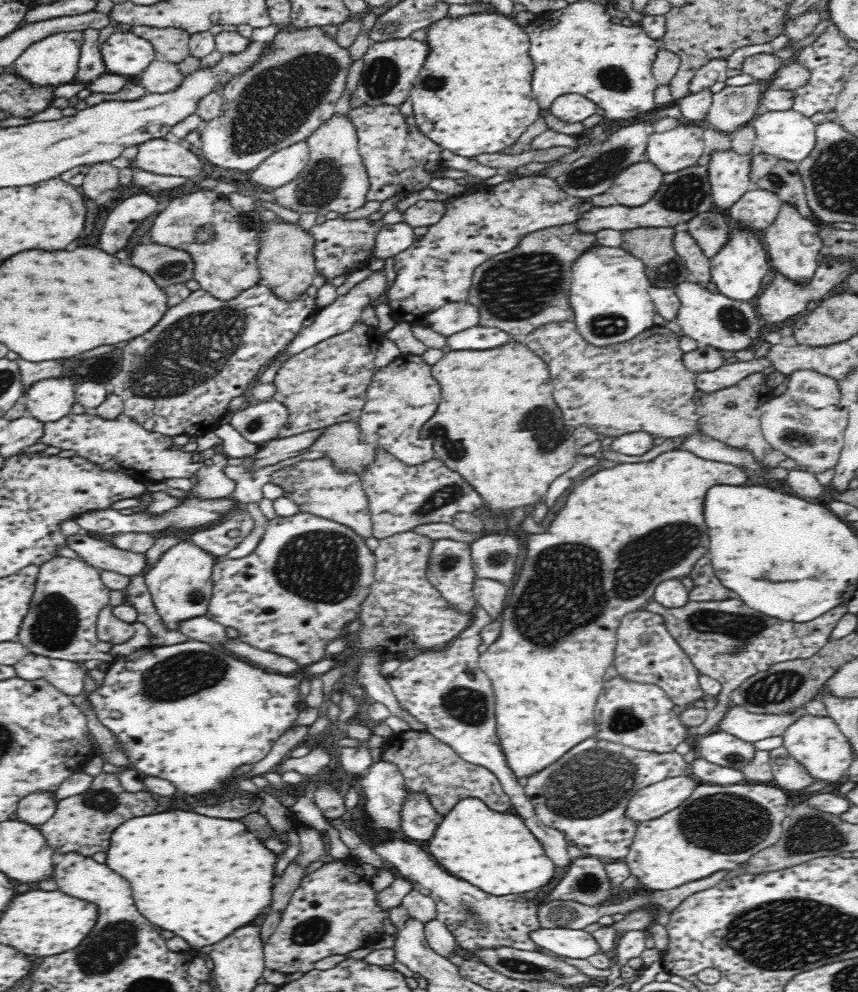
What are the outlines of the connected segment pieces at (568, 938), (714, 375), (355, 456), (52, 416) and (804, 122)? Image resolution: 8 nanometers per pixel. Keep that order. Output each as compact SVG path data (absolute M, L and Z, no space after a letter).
M538 928L530 933L530 940L558 956L588 958L598 953L592 934L568 928Z
M767 358L751 359L748 361L737 361L724 363L720 368L712 372L697 373L696 389L704 395L712 395L719 390L730 389L740 380L755 372L761 372L765 367L771 365Z
M348 422L328 427L320 440L312 444L308 451L324 451L326 456L346 471L359 472L362 468L362 456L366 458L366 450L362 448L360 441L363 437L357 422Z
M48 377L37 380L36 384L32 384L28 388L26 398L21 401L27 408L27 415L45 424L54 423L69 416L74 405L77 404L75 384L76 382L72 377Z
M794 109L783 111L767 111L754 119L753 126L756 132L756 142L764 154L777 159L799 163L804 160L815 147L816 125L810 117L804 116Z

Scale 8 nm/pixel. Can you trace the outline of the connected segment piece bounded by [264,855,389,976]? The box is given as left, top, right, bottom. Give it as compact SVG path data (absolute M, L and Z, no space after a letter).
M350 855L335 858L307 874L300 888L294 892L290 903L283 910L278 927L264 943L264 962L266 967L284 973L287 976L293 972L308 972L314 968L314 963L326 956L348 954L357 948L366 948L372 940L385 933L384 919L389 918L389 911L376 905L377 892L371 888L368 879L357 872L358 861Z

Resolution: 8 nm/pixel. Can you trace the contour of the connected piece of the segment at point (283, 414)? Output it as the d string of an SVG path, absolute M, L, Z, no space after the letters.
M265 400L240 412L237 410L231 426L246 442L262 445L280 432L288 418L289 413L284 405L274 400Z

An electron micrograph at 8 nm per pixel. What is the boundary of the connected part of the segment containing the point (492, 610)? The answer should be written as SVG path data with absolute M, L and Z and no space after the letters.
M476 576L471 589L478 604L490 614L492 620L498 615L500 616L504 608L504 598L508 594L508 586L506 584L488 577Z

